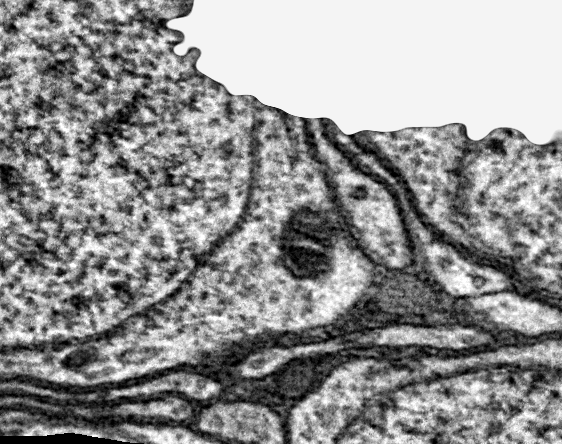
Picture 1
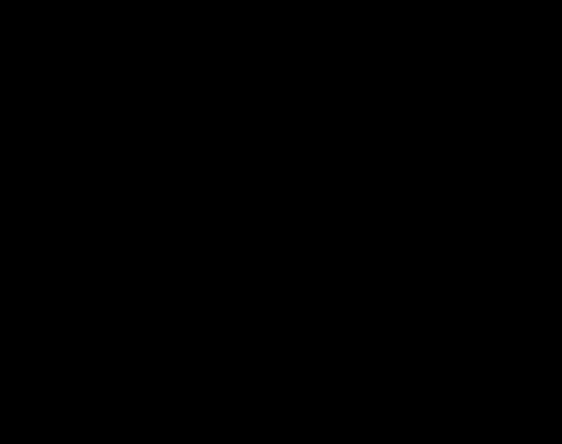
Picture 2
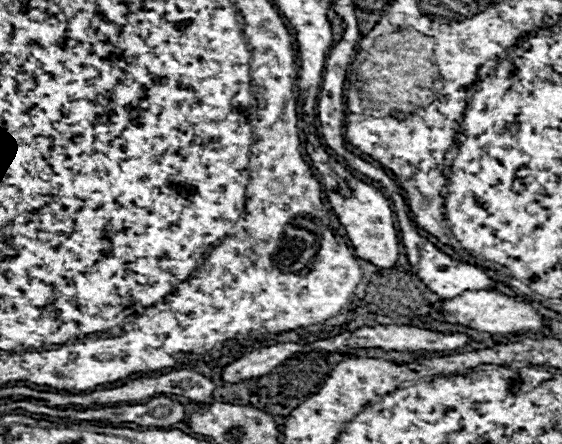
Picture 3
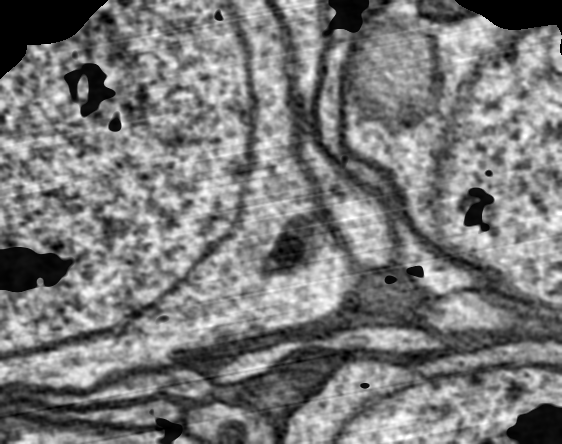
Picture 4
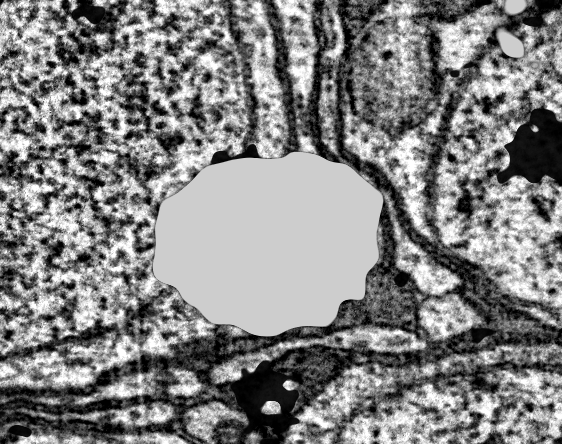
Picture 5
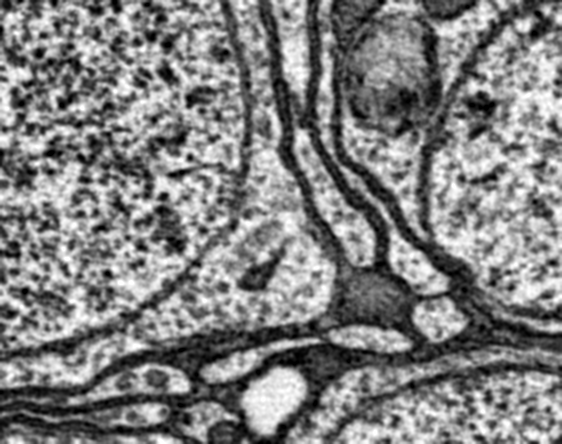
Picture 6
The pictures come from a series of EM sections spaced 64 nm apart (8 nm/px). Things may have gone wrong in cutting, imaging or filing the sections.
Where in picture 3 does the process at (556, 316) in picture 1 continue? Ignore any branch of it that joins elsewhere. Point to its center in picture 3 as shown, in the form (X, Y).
(491, 312)

